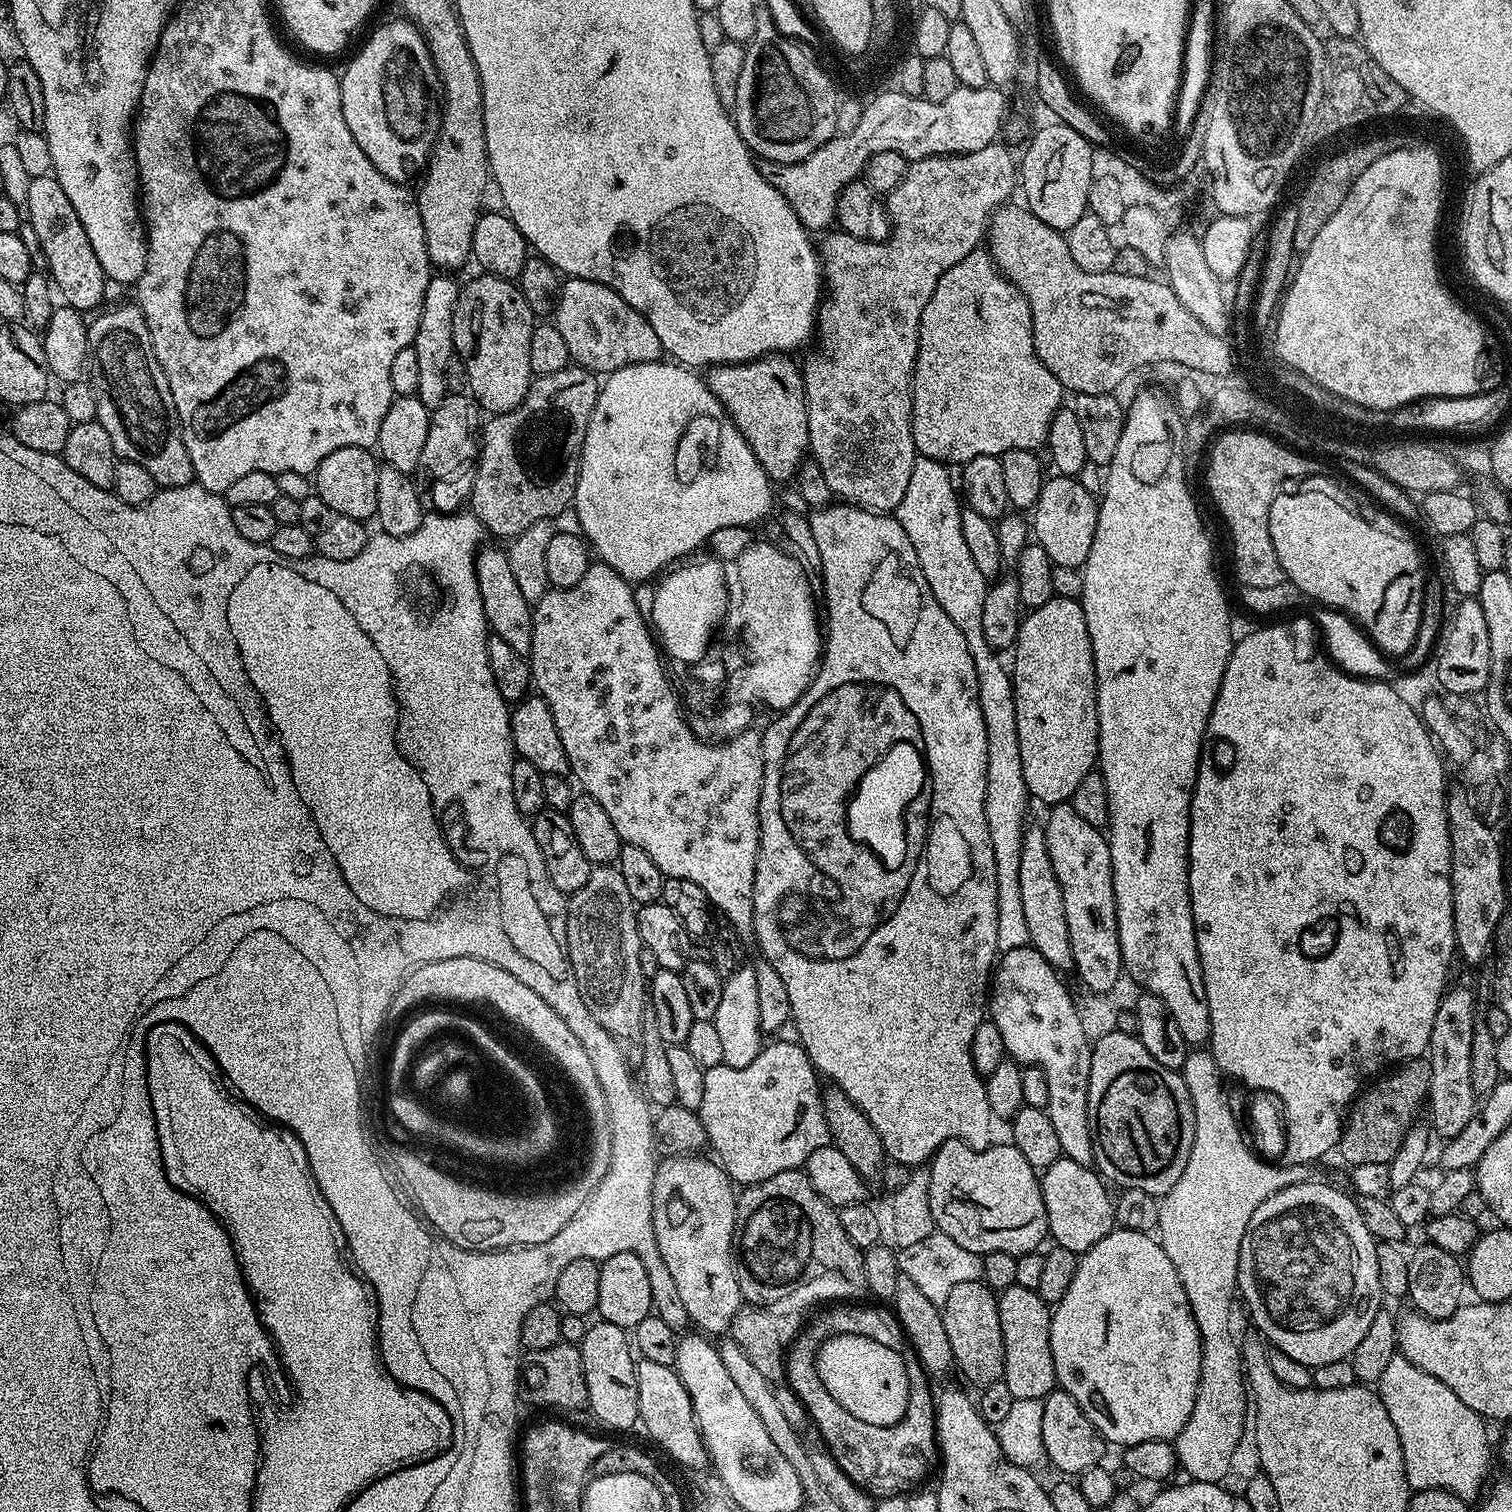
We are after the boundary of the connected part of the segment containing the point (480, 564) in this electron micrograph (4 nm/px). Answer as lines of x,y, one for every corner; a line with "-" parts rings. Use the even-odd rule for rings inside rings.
484,546
476,553
476,577
478,578
478,594
482,594
482,610
486,614
491,635
502,638
518,654
527,657
534,642
534,622
532,621
533,605
522,598
522,590
510,571
508,553
503,547
488,548

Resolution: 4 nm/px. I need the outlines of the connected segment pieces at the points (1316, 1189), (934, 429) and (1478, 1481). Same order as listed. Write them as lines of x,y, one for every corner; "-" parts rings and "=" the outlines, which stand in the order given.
1305,1182
1286,1186
1286,1190
1278,1190
1278,1194
1270,1194
1258,1210
1254,1210
1254,1218
1250,1218
1250,1226
1246,1226
1246,1234
1242,1238
1240,1247
1240,1257
1238,1258
1238,1278
1236,1286
1239,1295
1244,1296
1248,1303
1248,1312
1252,1315
1252,1320
1256,1323
1255,1331
1272,1348
1282,1350
1282,1354
1290,1354
1294,1362
1302,1362
1302,1366
1313,1369
1318,1366
1326,1366
1326,1362
1338,1362
1351,1357
1353,1350
1366,1338
1366,1330
1370,1330
1370,1322
1374,1322
1374,1314
1382,1311
1382,1293
1378,1282
1378,1254
1376,1253
1377,1240
1366,1230
1366,1222
1362,1222
1359,1203
1347,1191
1339,1192
1336,1188
1331,1188
1328,1184
1312,1184
=
978,247
958,266
950,266
942,278
938,278
938,286
934,286
934,294
930,294
930,302
926,302
926,310
922,310
920,319
920,333
918,334
918,354
916,355
916,369
912,375
912,433
917,453
925,460
938,460
949,466
963,466
979,456
998,456
1010,450
1035,450
1048,439
1050,422
1054,414
1060,411
1065,403
1066,389
1046,370
1046,366
1038,358
1034,350
1032,337
1032,315
1026,298
1011,282
1002,275
992,256
983,247
=
1397,1354
1390,1358
1390,1366
1382,1373
1378,1382
1378,1391
1386,1406
1386,1414
1390,1414
1390,1422
1394,1422
1394,1430
1398,1430
1398,1442
1402,1442
1402,1458
1406,1470
1406,1482
1413,1493
1422,1490
1446,1490
1458,1498
1469,1502
1481,1499
1485,1491
1484,1479
1488,1476
1488,1463
1494,1460
1494,1448
1488,1445
1488,1428
1483,1416
1479,1416
1446,1382
1438,1382
1426,1370
1414,1366
1404,1356

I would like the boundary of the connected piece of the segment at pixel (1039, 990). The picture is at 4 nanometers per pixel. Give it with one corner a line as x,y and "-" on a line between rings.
1031,945
1018,947
1003,953
995,965
990,982
989,999
986,1004
990,1020
1002,1034
1005,1053
1021,1066
1037,1068
1044,1072
1046,1086
1050,1086
1047,1114
1054,1122
1063,1159
1073,1160
1082,1166
1092,1168
1094,1146
1088,1125
1088,1087
1090,1086
1090,1058
1093,1041
1082,1030
1080,1008
1060,980
1057,969
1049,966
1036,948

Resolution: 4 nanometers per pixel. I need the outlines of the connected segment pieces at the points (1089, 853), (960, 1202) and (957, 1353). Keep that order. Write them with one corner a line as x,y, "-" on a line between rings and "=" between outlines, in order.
1071,803
1051,805
1049,812
1052,813
1042,827
1056,880
1062,886
1062,906
1066,906
1074,973
1092,991
1090,993
1108,994
1124,972
1108,838
1101,829
1085,822
=
947,1140
942,1142
942,1146
936,1149
930,1157
930,1186
929,1186
929,1204
930,1210
933,1212
933,1222
939,1231
944,1232
950,1238
954,1238
954,1242
958,1242
958,1246
966,1246
966,1250
971,1252
1001,1252
1002,1254
1010,1254
1011,1256
1021,1256
1027,1252
1035,1252
1041,1246
1040,1243
1046,1240
1048,1236
1048,1219
1046,1218
1046,1202
1042,1198
1042,1190
1040,1189
1040,1176
1037,1169
1030,1166
1030,1162
1026,1162
1026,1158
1022,1158
1022,1154
1017,1150
1015,1144
1005,1142
993,1143
991,1146
982,1150
974,1150
969,1148
963,1140
=
983,1279
961,1282
950,1290
950,1298
942,1306
942,1322
946,1326
946,1338
950,1338
950,1350
955,1367
976,1384
977,1389
990,1386
990,1382
1004,1379
1006,1346
1002,1342
1002,1322
998,1318
998,1296

